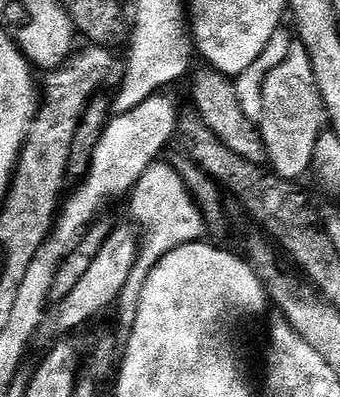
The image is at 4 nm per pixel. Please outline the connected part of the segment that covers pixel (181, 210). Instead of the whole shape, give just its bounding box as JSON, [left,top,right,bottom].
[126,164,205,294]

